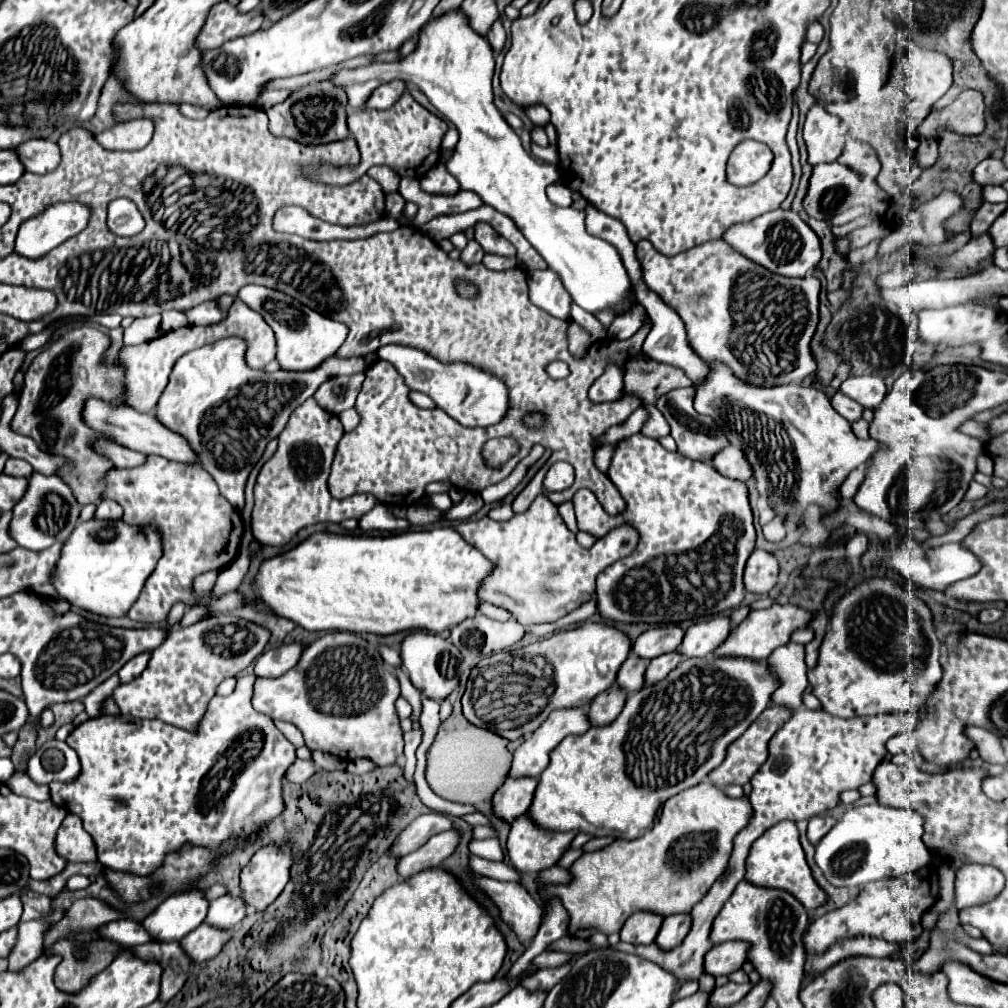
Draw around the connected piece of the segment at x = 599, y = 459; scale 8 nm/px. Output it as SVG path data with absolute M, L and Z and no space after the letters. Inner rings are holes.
M608 445L596 449L594 463L601 472L607 472L608 464L610 464L610 460L612 460L612 454L614 453L615 448L616 445Z

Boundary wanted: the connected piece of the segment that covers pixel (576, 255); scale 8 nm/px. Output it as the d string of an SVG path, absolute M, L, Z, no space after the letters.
M462 10L448 12L428 22L418 46L400 62L374 62L356 70L338 72L332 82L346 88L350 106L364 108L370 94L384 82L404 80L414 82L428 100L456 126L460 140L452 158L446 162L448 172L460 182L460 190L476 192L484 204L510 216L524 238L554 270L572 300L590 314L612 310L616 316L630 312L638 302L632 294L632 284L622 264L618 250L586 232L584 210L572 206L554 206L546 198L546 186L559 179L558 167L540 164L522 148L516 132L506 124L504 116L492 102L494 52L486 38L476 36Z

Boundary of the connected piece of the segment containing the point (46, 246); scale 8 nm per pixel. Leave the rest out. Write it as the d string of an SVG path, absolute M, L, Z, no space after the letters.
M56 202L44 208L36 218L28 218L26 222L20 224L14 250L26 258L40 258L48 254L52 248L66 242L68 238L80 234L88 226L88 220L90 220L90 208L84 206L82 202Z

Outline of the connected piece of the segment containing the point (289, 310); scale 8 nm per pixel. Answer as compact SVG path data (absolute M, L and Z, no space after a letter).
M248 284L238 292L236 298L240 298L244 304L256 310L274 330L276 348L278 348L276 360L284 370L312 370L314 366L320 366L320 362L324 362L326 358L338 352L338 348L344 344L348 336L348 326L344 322L336 322L328 316L322 316L312 308L300 304L298 300L290 298L288 294L276 292L272 288Z

